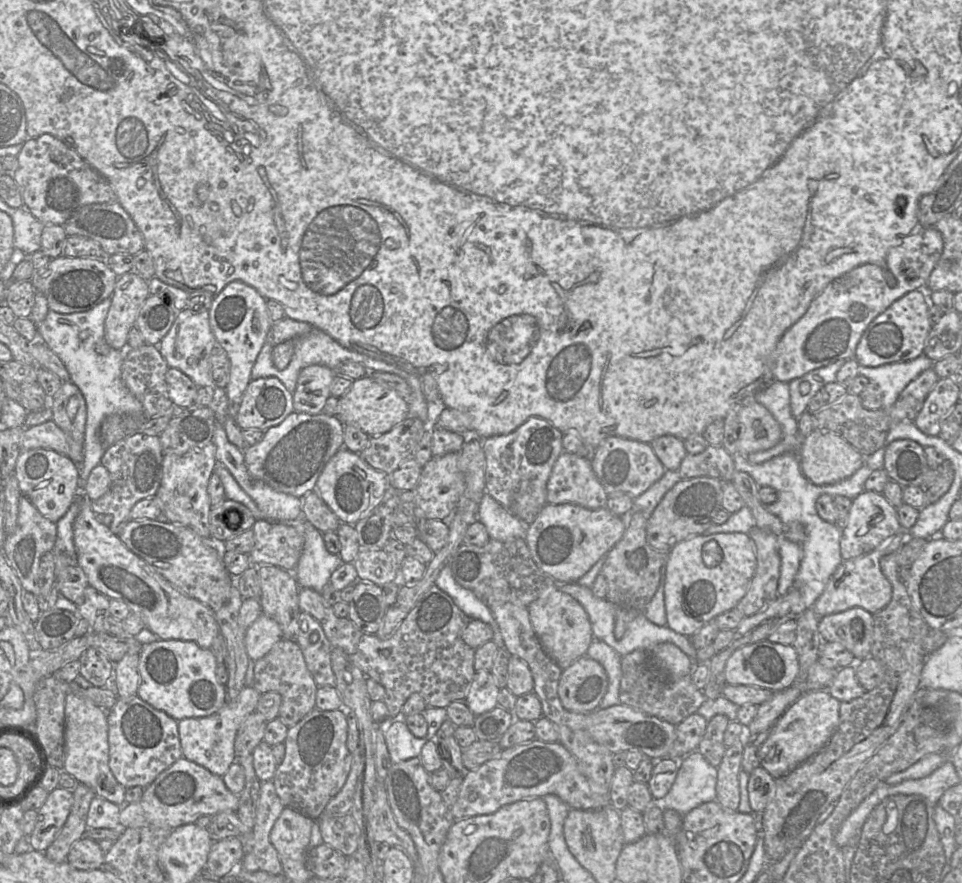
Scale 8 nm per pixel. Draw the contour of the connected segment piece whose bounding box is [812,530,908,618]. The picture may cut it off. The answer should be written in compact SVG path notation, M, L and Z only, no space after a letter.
M903 530L875 550L855 558L843 560L828 581L822 594L812 605L816 615L820 618L853 607L861 607L874 614L886 607L892 598L892 586L881 571L880 559L888 554L897 552L907 538L907 532Z

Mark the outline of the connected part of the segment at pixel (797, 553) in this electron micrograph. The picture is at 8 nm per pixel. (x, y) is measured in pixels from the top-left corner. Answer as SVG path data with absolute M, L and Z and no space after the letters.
M778 536L778 543L781 565L777 594L784 595L794 584L802 560L802 545L784 536Z

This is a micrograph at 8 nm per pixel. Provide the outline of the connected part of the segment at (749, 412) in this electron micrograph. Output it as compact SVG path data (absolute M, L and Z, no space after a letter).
M755 402L739 412L740 441L738 453L747 457L776 446L782 439L782 428L770 411Z

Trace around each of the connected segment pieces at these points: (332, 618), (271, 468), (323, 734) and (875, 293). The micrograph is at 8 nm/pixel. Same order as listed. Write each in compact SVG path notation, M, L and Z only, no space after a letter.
M436 585L431 586L418 599L415 606L404 618L400 626L389 639L380 639L375 634L367 634L360 630L347 617L338 617L328 605L322 595L309 588L300 588L298 605L301 612L305 612L319 622L327 639L333 648L343 650L367 678L371 678L385 689L383 702L387 706L390 719L401 717L404 703L413 693L419 693L425 700L427 707L446 708L454 701L465 701L468 690L474 679L475 649L468 646L462 639L462 633L471 619L454 603L452 598Z
M293 411L280 424L266 429L260 442L243 450L245 465L253 478L300 498L315 489L327 462L344 447L343 433L344 424L336 416Z
M317 708L309 712L297 724L289 727L284 740L285 756L277 765L272 781L284 807L293 808L313 820L319 819L329 800L344 786L352 765L352 753L347 748L347 721L340 710L322 711Z
M919 227L912 233L901 239L901 243L889 249L886 255L875 263L866 263L855 267L843 276L831 282L808 306L806 313L790 327L779 340L775 349L775 366L773 376L776 381L789 383L793 379L799 378L808 372L827 366L841 359L853 359L855 356L857 345L862 337L862 334L868 325L882 312L884 312L894 301L904 296L906 293L917 290L921 285L927 284L930 273L938 262L943 250L943 239L941 233L935 227Z

